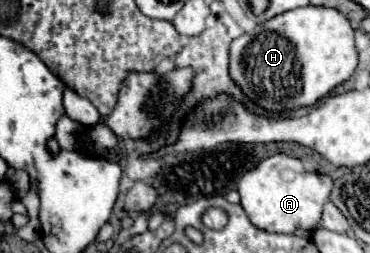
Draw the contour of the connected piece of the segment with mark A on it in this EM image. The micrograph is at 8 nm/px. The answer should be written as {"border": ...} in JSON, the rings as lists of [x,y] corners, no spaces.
{"border":[[[276,153],[262,159],[254,169],[246,171],[238,181],[240,205],[248,219],[264,231],[294,233],[296,229],[312,231],[322,219],[322,207],[328,201],[332,179],[324,173],[308,171],[298,157]]]}

